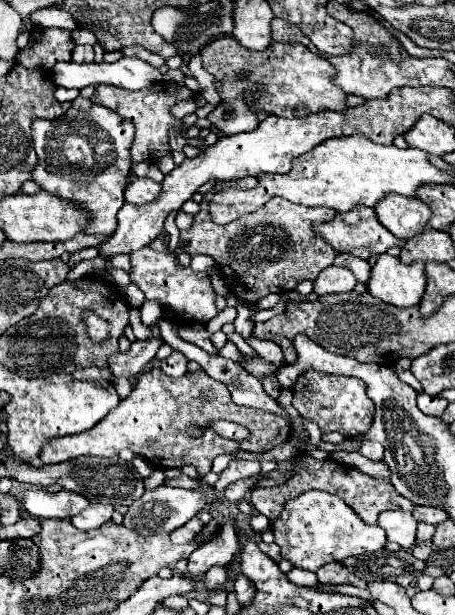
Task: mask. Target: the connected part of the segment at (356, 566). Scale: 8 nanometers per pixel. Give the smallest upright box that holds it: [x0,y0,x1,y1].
[342,549,426,587]

